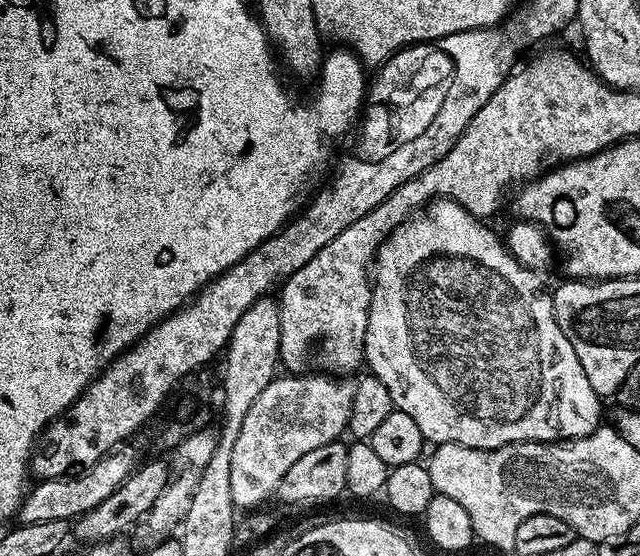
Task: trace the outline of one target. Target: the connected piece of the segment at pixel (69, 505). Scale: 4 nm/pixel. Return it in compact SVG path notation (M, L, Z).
M133 445L114 447L109 454L104 455L99 461L95 461L95 465L84 468L80 473L70 473L60 479L43 479L34 482L21 501L20 522L34 523L48 519L72 520L80 512L95 509L95 505L99 505L99 501L107 501L107 497L111 497L111 493L115 493L115 489L123 486L138 466L137 451L129 446Z

